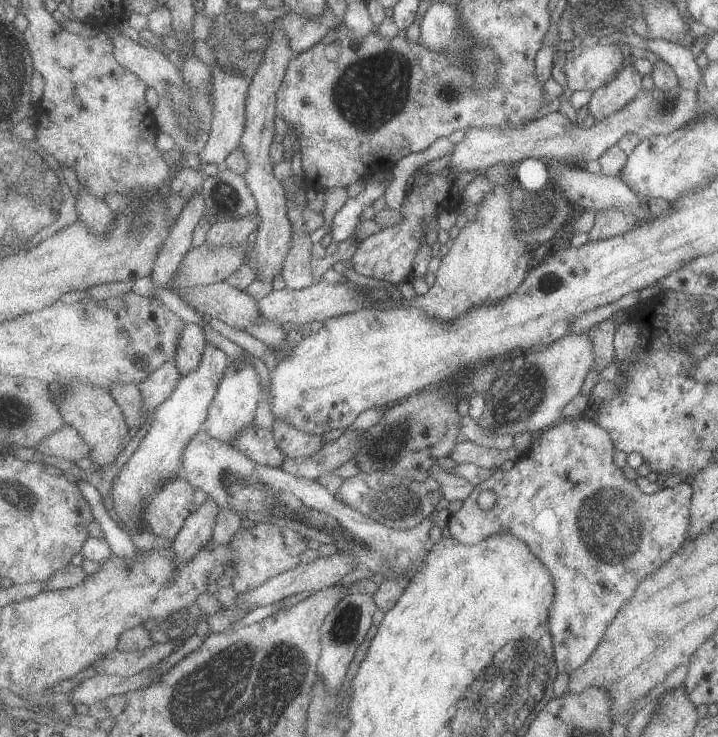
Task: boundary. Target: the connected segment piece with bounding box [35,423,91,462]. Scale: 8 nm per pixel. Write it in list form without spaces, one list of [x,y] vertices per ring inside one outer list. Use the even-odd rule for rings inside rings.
[[[69,423],[61,430],[45,436],[45,440],[35,450],[44,455],[53,455],[58,459],[63,458],[72,462],[91,456],[91,446],[79,434],[79,430]]]

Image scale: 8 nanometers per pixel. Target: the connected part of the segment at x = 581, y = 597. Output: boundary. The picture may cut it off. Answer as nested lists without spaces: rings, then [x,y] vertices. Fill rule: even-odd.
[[[565,418],[539,432],[536,435],[535,442],[525,452],[520,454],[520,457],[513,464],[509,471],[501,471],[496,469],[494,473],[489,475],[486,480],[483,480],[479,484],[473,487],[473,490],[469,493],[469,496],[464,500],[464,505],[456,512],[449,514],[448,530],[450,536],[453,536],[455,540],[463,542],[463,544],[473,545],[479,541],[485,540],[493,536],[493,534],[499,534],[499,532],[509,532],[511,536],[515,536],[517,540],[523,540],[527,544],[529,550],[533,550],[533,556],[547,568],[551,580],[553,580],[553,588],[555,588],[555,594],[553,594],[553,602],[549,606],[549,612],[547,612],[547,630],[551,634],[551,642],[553,642],[554,660],[557,666],[557,672],[562,674],[568,674],[572,670],[579,668],[583,664],[595,647],[599,644],[607,626],[611,624],[611,620],[619,608],[623,606],[625,600],[629,600],[637,588],[637,584],[647,578],[649,574],[653,574],[655,570],[659,570],[661,564],[665,564],[673,553],[683,544],[685,538],[687,538],[687,526],[689,526],[689,508],[690,500],[692,496],[692,488],[688,482],[679,483],[673,487],[667,487],[665,489],[658,490],[657,492],[647,495],[641,492],[636,482],[633,480],[627,480],[625,474],[621,472],[621,469],[617,468],[611,460],[611,454],[614,452],[614,446],[611,442],[611,438],[607,431],[603,430],[601,426],[593,424],[590,421],[577,418]],[[481,490],[493,490],[497,494],[497,502],[491,510],[479,510],[475,498]]]

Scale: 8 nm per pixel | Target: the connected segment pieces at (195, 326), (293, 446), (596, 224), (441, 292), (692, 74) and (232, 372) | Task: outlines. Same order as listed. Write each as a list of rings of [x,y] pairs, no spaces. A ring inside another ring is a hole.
[[[190,323],[185,326],[179,343],[176,368],[182,377],[191,374],[201,364],[206,353],[207,339],[203,323]]]
[[[276,420],[274,424],[275,438],[281,450],[291,458],[313,456],[319,450],[325,448],[325,441],[321,435],[303,432],[293,424],[287,424],[283,420]]]
[[[603,208],[594,214],[594,221],[591,230],[587,233],[587,241],[605,240],[619,234],[629,232],[636,226],[635,214],[623,214],[615,208]]]
[[[491,185],[492,189],[477,203],[474,219],[462,222],[449,252],[441,258],[433,286],[424,295],[413,296],[409,301],[410,306],[423,308],[441,322],[453,322],[467,314],[467,310],[483,304],[497,304],[513,294],[526,278],[529,252],[525,254],[525,244],[513,230],[511,191],[507,186]]]
[[[641,38],[638,46],[650,50],[663,62],[669,64],[669,68],[675,72],[678,85],[681,88],[699,90],[701,86],[701,69],[695,63],[695,58],[689,46],[679,46],[662,39]]]
[[[244,357],[237,359],[230,358],[230,364],[227,368],[225,376],[219,384],[217,396],[210,406],[209,418],[206,429],[221,442],[227,442],[231,445],[233,438],[249,428],[256,419],[259,404],[261,404],[264,387],[261,386],[261,376],[257,374],[257,370],[251,364],[247,363]]]

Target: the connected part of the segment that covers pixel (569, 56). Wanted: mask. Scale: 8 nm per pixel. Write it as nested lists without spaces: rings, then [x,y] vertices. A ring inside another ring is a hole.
[[[580,44],[576,48],[566,47],[564,82],[571,91],[593,92],[616,75],[615,72],[623,60],[618,46],[595,44],[586,47]]]

